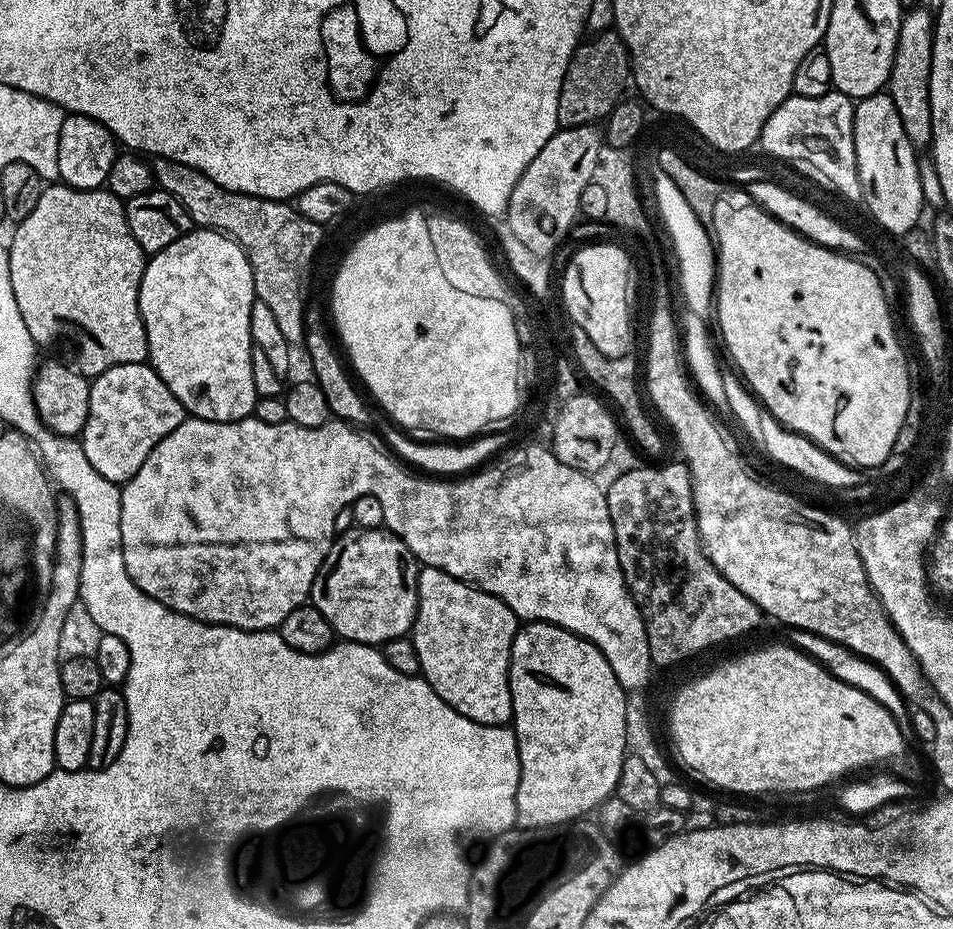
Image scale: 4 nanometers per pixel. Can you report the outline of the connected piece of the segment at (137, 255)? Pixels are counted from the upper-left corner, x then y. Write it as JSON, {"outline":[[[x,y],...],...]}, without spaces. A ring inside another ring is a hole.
{"outline":[[[52,182],[45,187],[42,198],[38,198],[38,206],[34,206],[30,218],[19,221],[15,225],[16,233],[8,244],[10,258],[10,286],[14,286],[14,302],[18,302],[18,314],[22,314],[22,322],[26,322],[26,330],[30,330],[30,338],[38,346],[52,344],[59,336],[69,336],[76,343],[76,361],[74,367],[81,376],[95,378],[106,370],[123,364],[142,364],[148,360],[148,335],[144,320],[140,317],[140,287],[144,277],[146,253],[134,238],[128,221],[128,209],[125,201],[109,192],[107,187],[99,188],[72,188],[63,182]]]}

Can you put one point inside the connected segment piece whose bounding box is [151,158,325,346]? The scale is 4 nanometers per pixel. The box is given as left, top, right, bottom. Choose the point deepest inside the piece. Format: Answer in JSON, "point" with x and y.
{"point":[280,244]}

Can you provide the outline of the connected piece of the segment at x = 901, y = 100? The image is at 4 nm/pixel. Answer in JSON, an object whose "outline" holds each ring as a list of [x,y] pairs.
{"outline":[[[912,8],[903,13],[900,33],[896,39],[896,53],[892,59],[892,72],[888,76],[886,91],[906,126],[906,138],[918,150],[932,142],[932,115],[930,114],[930,66],[932,65],[932,33],[934,16],[924,8]]]}

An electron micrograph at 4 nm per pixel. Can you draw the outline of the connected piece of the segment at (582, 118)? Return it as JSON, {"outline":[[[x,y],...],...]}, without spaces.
{"outline":[[[608,30],[601,34],[597,40],[581,43],[572,60],[562,82],[562,90],[558,94],[558,125],[560,128],[577,128],[587,124],[596,124],[611,116],[612,109],[621,103],[624,92],[624,83],[630,80],[630,57],[620,37],[615,31]]]}

